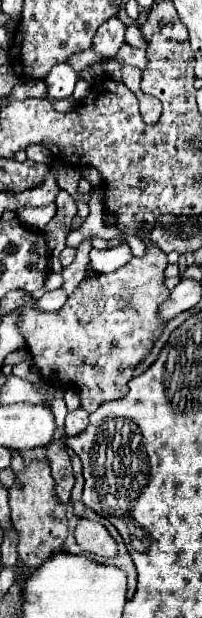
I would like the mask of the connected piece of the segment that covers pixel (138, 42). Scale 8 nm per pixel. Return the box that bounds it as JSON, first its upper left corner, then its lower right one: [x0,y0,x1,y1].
[127,25,145,49]

